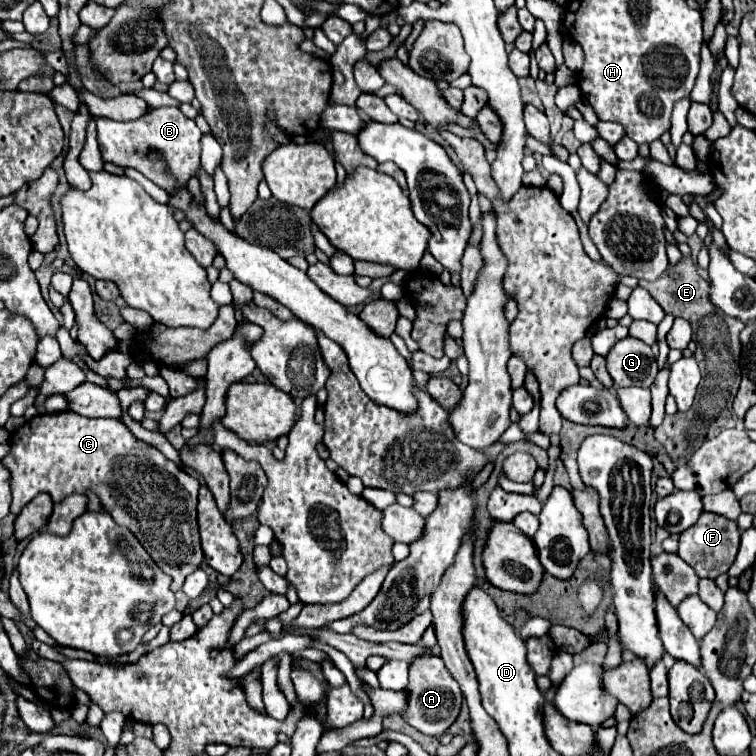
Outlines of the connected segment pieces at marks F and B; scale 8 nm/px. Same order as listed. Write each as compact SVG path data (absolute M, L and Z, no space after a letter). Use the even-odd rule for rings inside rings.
M702 512L700 520L688 532L680 534L678 556L684 562L688 562L700 578L712 578L714 580L716 576L728 572L728 568L732 566L732 562L736 558L738 544L740 544L740 532L738 532L736 522L732 522L724 516L712 514L712 512Z
M154 108L148 110L142 118L132 122L114 122L110 118L96 118L98 126L98 144L102 150L104 162L114 162L118 166L132 166L140 170L154 184L162 186L166 192L172 192L174 186L182 186L196 176L200 166L200 128L194 120L186 118L178 108ZM150 150L158 150L162 160L158 164L150 162L146 154ZM168 166L168 172L164 170Z

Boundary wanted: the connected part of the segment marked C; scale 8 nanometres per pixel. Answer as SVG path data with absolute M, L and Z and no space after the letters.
M76 412L38 414L12 434L10 444L12 450L2 462L12 472L10 512L14 516L18 516L20 510L40 492L48 492L54 502L60 502L70 494L86 494L90 490L100 498L100 504L116 520L116 524L128 528L148 550L148 554L160 566L160 570L172 578L170 588L174 592L180 590L186 576L200 566L204 558L196 524L196 502L200 482L182 468L178 468L160 450L138 440L122 420L84 418Z

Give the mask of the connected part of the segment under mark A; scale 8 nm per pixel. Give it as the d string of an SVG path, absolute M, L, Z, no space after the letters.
M422 656L410 664L408 680L408 708L402 712L404 720L428 736L442 736L458 718L462 706L462 692L458 682L450 676L440 656Z

